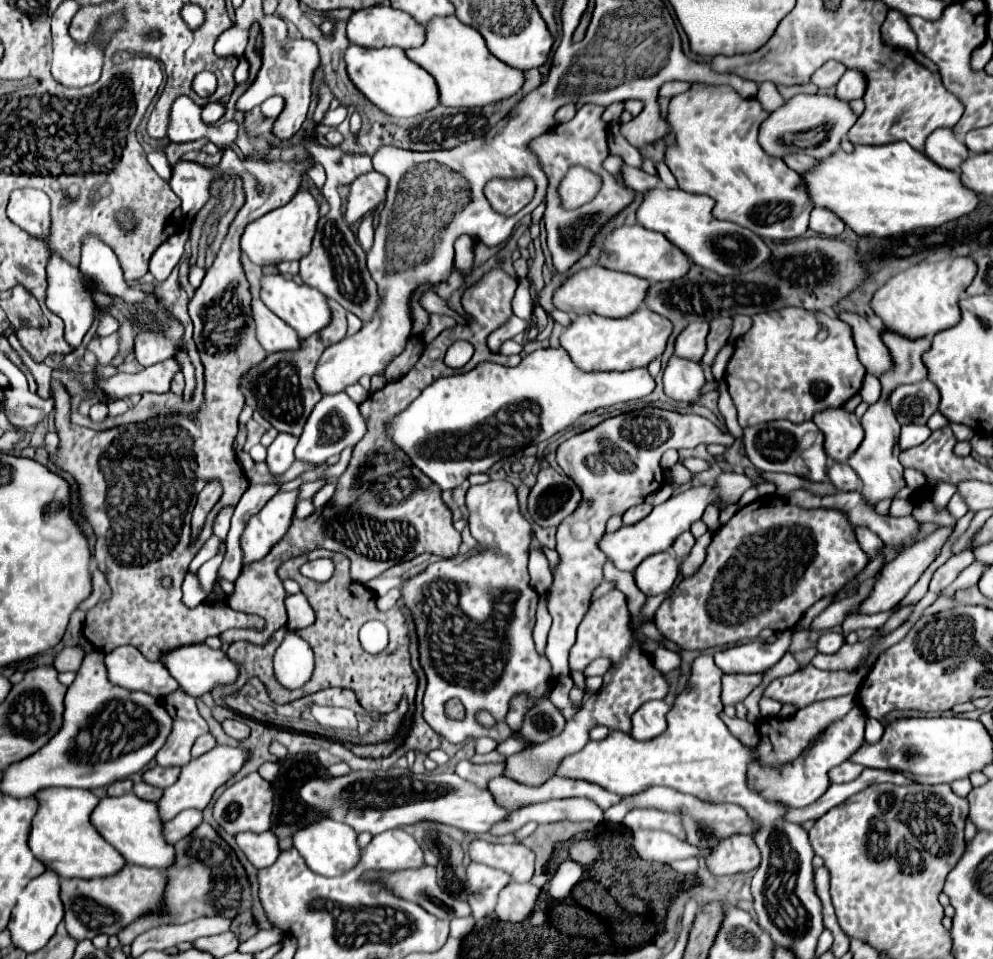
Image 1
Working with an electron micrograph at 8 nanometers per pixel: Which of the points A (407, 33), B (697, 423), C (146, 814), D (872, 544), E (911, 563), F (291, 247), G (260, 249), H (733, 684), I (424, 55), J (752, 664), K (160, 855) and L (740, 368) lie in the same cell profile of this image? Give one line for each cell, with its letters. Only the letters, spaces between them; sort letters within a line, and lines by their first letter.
A
B
C K
D
E
F G
H
I
J
L

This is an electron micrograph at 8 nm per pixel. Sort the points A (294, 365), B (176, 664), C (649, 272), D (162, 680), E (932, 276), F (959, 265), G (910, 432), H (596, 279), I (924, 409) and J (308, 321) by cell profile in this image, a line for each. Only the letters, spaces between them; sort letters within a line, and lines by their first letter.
A
B
C
D
E F
G
H
I
J

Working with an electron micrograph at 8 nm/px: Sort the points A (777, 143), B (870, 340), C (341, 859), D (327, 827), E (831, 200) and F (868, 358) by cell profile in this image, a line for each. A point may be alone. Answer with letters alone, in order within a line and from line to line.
A
B F
C D
E

